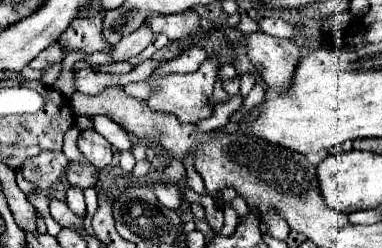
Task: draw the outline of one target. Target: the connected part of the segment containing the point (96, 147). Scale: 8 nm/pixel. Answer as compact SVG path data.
M90 129L82 131L78 139L78 149L92 165L96 165L96 169L102 169L112 163L112 145L100 133L94 133Z

